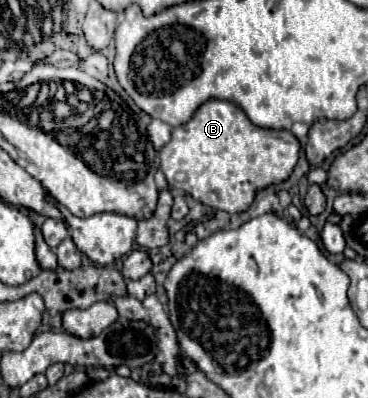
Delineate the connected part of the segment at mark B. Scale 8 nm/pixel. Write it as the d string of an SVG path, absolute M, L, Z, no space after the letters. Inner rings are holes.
M227 100L201 104L187 124L173 130L171 142L159 152L171 188L181 188L195 200L231 214L245 212L259 190L285 182L293 174L299 154L301 144L289 130L259 128L237 104ZM179 172L187 172L185 182L177 182Z

